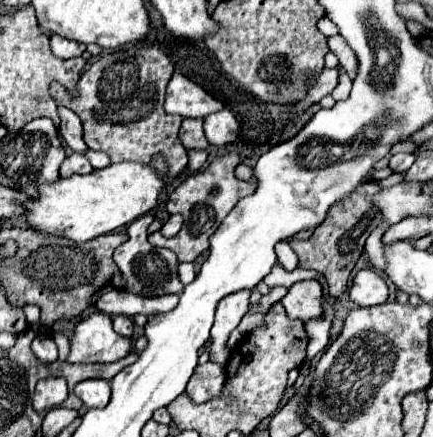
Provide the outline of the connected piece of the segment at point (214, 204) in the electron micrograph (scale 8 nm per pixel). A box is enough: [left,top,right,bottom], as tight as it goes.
[149,151,255,261]

